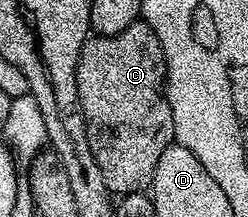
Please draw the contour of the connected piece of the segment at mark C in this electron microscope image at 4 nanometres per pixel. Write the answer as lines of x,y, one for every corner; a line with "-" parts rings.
139,21
115,35
94,35
82,47
74,76
78,105
86,115
86,132
92,153
96,157
96,165
100,165
100,173
104,173
104,181
111,196
145,192
151,186
161,153
166,146
175,142
172,109
164,90
166,58
160,49
156,33
152,33
147,23

